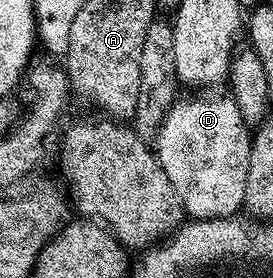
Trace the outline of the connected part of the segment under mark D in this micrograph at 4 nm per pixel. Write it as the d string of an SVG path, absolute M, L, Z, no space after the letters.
M189 94L186 100L174 100L155 141L158 162L171 178L186 213L195 220L233 218L245 206L251 128L243 122L232 95L213 95L217 94Z

